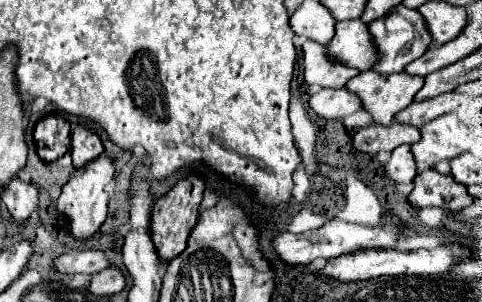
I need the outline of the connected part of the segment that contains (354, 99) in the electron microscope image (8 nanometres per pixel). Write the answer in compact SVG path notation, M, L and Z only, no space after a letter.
M322 88L320 92L310 96L310 108L320 118L342 118L346 114L352 114L360 110L358 96L350 94L346 88L334 90L334 88Z

